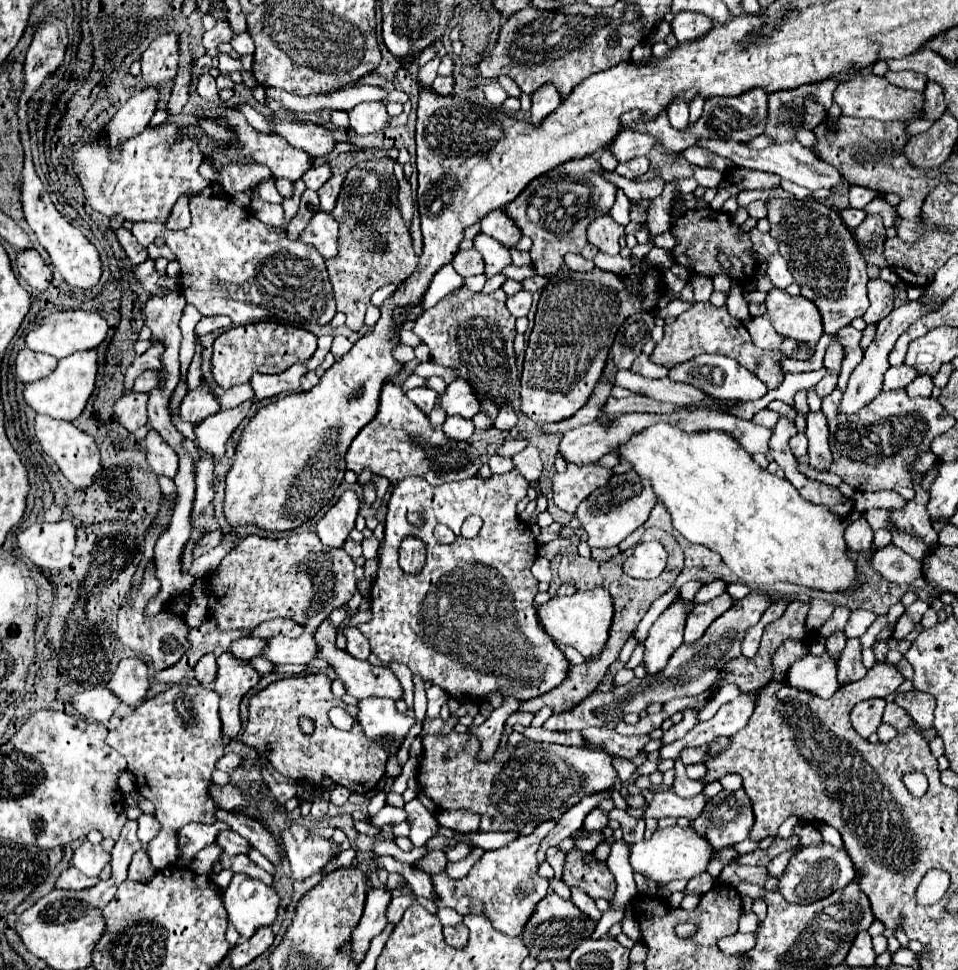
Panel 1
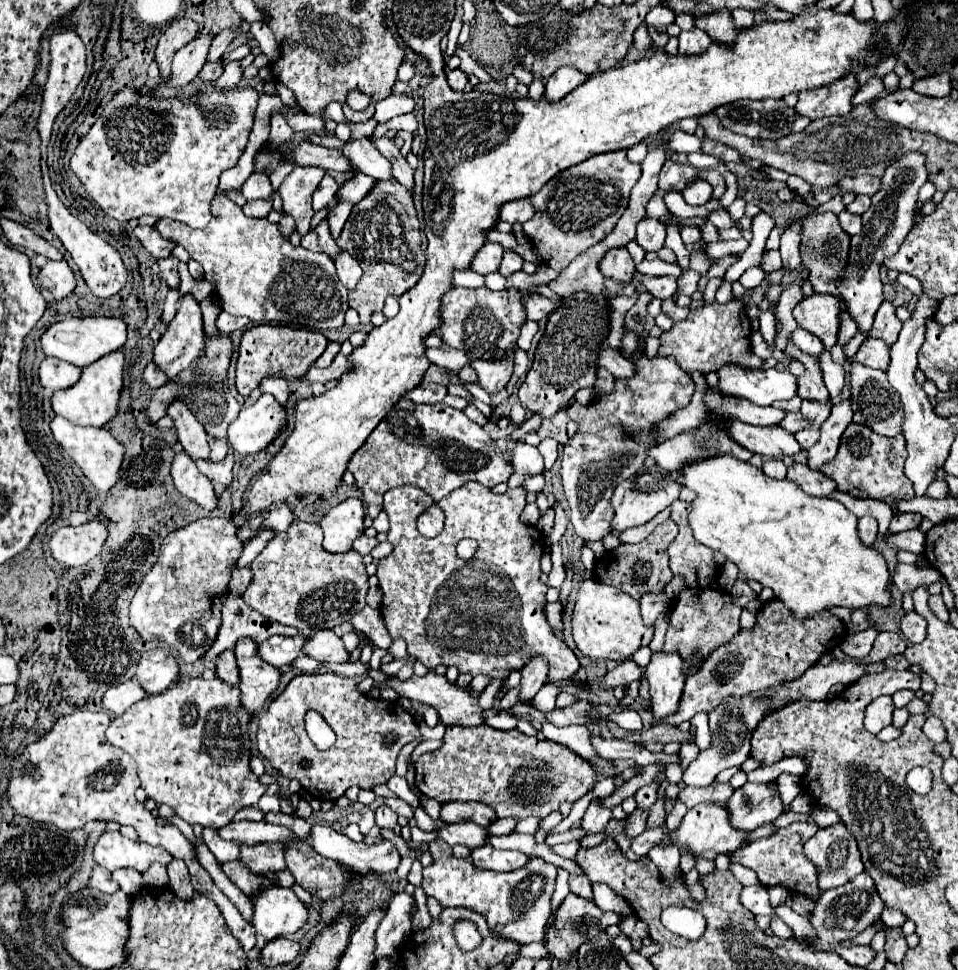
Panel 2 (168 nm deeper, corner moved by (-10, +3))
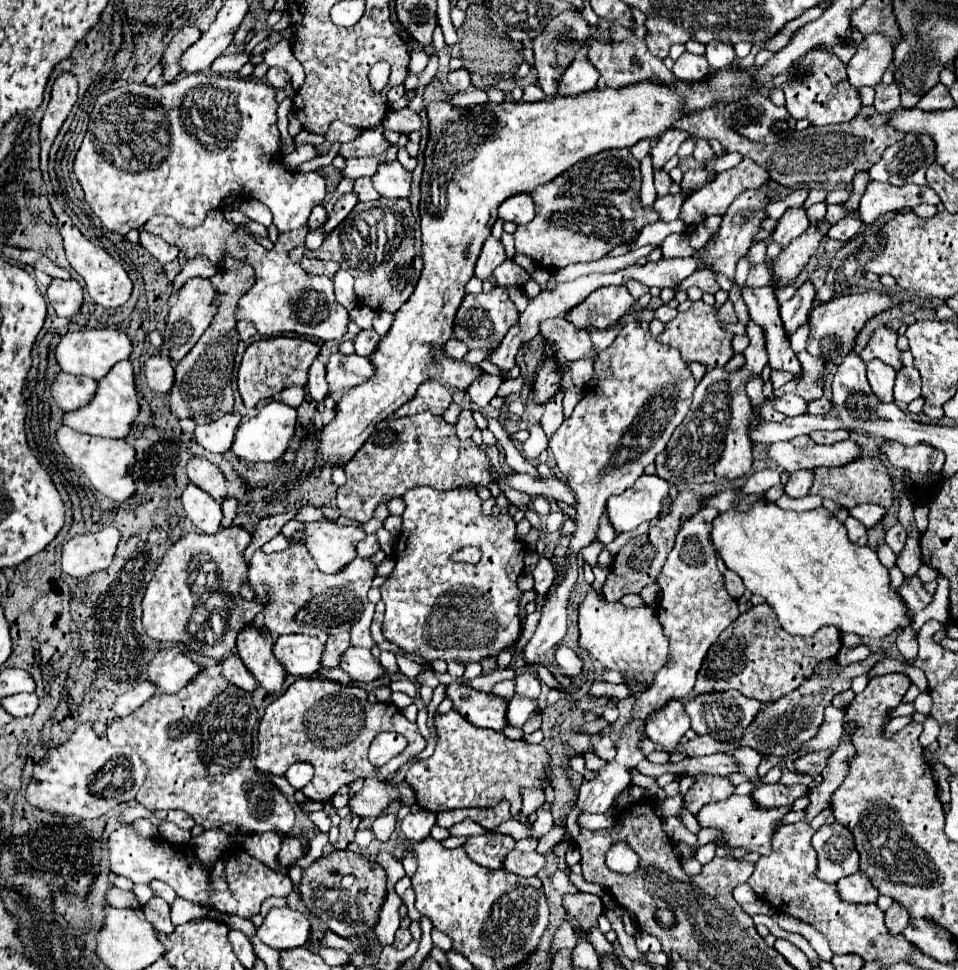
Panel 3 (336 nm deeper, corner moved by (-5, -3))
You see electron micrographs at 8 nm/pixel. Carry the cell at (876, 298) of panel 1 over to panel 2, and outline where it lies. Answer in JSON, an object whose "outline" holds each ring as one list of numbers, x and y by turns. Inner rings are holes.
{"outline":[[885,300,875,314,875,324,873,324,869,336,881,338,891,346,897,340,899,330,901,330,901,320,895,316,895,306,889,300]]}

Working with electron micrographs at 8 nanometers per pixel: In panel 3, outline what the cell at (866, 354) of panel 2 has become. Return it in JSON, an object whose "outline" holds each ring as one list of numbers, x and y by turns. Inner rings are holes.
{"outline":[[878,360,868,362,866,368,868,368,868,382,870,382,870,388,876,394,876,398,880,402,892,402,892,388,894,388,896,370,886,366,884,362,878,362]]}

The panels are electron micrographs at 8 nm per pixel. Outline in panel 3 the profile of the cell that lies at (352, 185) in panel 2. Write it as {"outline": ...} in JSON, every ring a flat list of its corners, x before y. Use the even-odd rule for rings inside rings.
{"outline":[[358,178,356,186,354,186,354,192,358,194,360,202,370,202,370,200,380,198,378,190,374,190,374,186,372,186,372,178]]}

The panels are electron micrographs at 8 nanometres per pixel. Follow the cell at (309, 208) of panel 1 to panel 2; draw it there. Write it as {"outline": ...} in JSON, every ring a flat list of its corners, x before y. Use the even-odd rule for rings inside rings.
{"outline":[[321,220,319,226,311,228,305,236,301,236,301,246,303,248,309,248,309,250,315,250,315,252,325,252,331,258,335,258,339,254,339,246,331,238,327,220]]}

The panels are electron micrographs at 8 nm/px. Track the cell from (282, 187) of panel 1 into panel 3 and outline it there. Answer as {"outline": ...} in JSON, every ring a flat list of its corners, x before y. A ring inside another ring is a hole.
{"outline":[[210,70,180,74,180,78,164,86,128,84,106,90,94,102,88,132,74,160,74,172,94,214,108,230,122,236,144,226,154,214,172,216,186,226,198,226,206,214,220,208,228,196,260,200,270,208,274,226,280,232,288,232,308,224,312,208,322,204,326,196,326,184,318,172,300,174,286,170,282,158,278,162,280,132,276,126,276,110,278,102,272,86,256,78,222,76]]}

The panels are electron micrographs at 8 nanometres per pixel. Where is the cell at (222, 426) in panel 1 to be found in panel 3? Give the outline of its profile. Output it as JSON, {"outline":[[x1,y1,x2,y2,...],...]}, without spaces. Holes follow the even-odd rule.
{"outline":[[272,400,260,408,260,414,256,418,250,418,238,426,236,440,232,444,232,454,250,462,274,462,284,456,294,432,296,432,296,410,280,400]]}

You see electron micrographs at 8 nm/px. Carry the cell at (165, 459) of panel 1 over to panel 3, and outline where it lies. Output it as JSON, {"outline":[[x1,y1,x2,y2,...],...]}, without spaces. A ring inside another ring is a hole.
{"outline":[[188,484,182,494,182,504,184,504,186,516,200,532,216,534,220,530,222,508,218,502,214,502,214,498,204,494,204,490,200,490,194,484]]}

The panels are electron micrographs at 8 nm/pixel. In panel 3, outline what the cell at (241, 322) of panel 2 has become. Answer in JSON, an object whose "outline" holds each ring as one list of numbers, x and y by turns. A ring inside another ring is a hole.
{"outline":[[240,320,240,322,238,322,238,332,240,332,240,338,242,338,244,342,250,342,250,340,258,334,258,330,254,328,254,324,250,324,250,322,246,322,246,320]]}

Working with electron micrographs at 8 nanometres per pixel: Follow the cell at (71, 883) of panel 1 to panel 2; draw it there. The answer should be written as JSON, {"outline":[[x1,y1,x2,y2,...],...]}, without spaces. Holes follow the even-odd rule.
{"outline":[[95,866,95,868,93,868,87,886,89,886,89,888,97,888,97,890,107,892,107,894,113,894,113,892,119,888,119,884,111,878,111,872,105,870,105,868,101,868,101,866]]}

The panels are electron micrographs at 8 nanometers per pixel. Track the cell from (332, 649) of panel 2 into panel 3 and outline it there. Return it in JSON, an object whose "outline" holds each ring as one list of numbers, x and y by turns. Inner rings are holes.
{"outline":[[348,648,340,658,340,668,360,682,374,682,388,674,388,670,368,648]]}

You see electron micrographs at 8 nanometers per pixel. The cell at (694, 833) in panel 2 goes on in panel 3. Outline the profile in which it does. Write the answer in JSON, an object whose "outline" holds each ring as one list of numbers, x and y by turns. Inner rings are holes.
{"outline":[[734,794,734,796,722,800,718,804,704,806,700,810,700,814,698,814,698,824,702,828,706,828,706,826,720,828,722,830,722,838,728,844,728,848,744,846,744,848,750,848,752,852,758,852,758,854,770,854,774,830,778,830,778,826,782,824,784,814,788,814,790,810,792,810,792,806,782,806,782,808,776,808,776,810,762,810,754,802,752,796]]}

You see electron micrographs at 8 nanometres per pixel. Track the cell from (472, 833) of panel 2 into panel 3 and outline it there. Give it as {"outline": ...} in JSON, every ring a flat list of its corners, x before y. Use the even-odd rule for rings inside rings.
{"outline":[[484,834,484,836,470,836,468,842,462,846,466,854,480,866,498,870,502,868,502,862,506,854,514,848,514,838,502,836,502,834]]}

